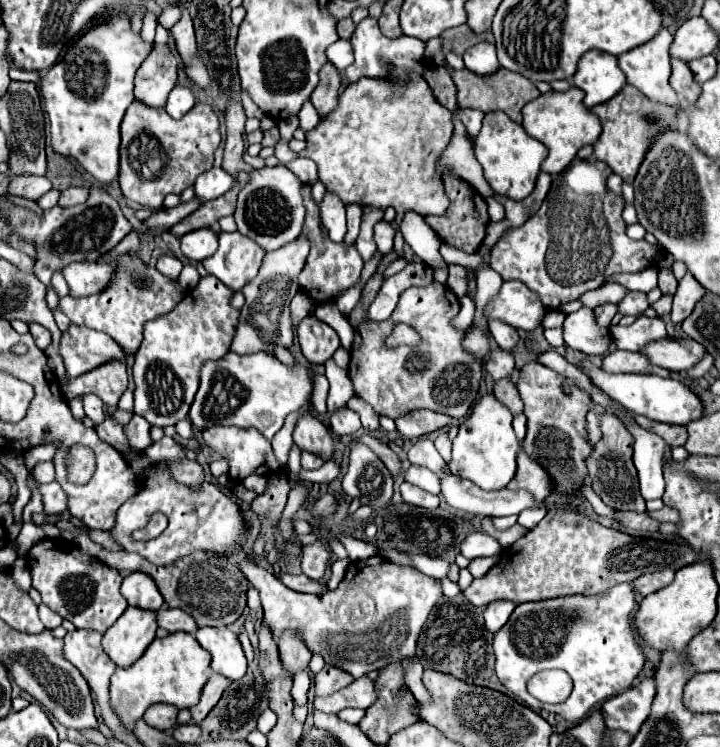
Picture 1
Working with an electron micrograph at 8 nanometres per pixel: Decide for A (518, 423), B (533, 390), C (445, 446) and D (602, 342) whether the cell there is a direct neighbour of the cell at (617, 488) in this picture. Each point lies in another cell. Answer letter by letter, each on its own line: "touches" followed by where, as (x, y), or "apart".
A: apart
B: touches (586, 463)
C: apart
D: apart

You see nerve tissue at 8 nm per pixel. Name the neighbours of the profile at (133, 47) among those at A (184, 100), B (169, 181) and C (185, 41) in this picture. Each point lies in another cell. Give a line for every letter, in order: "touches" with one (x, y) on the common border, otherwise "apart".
A: apart
B: touches (120, 139)
C: apart

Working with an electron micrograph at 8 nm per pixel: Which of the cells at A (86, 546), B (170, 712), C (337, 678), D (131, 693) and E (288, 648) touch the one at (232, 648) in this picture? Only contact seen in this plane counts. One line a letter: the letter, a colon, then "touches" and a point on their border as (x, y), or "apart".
A: touches (213, 626)
B: apart
C: apart
D: touches (206, 650)
E: apart

